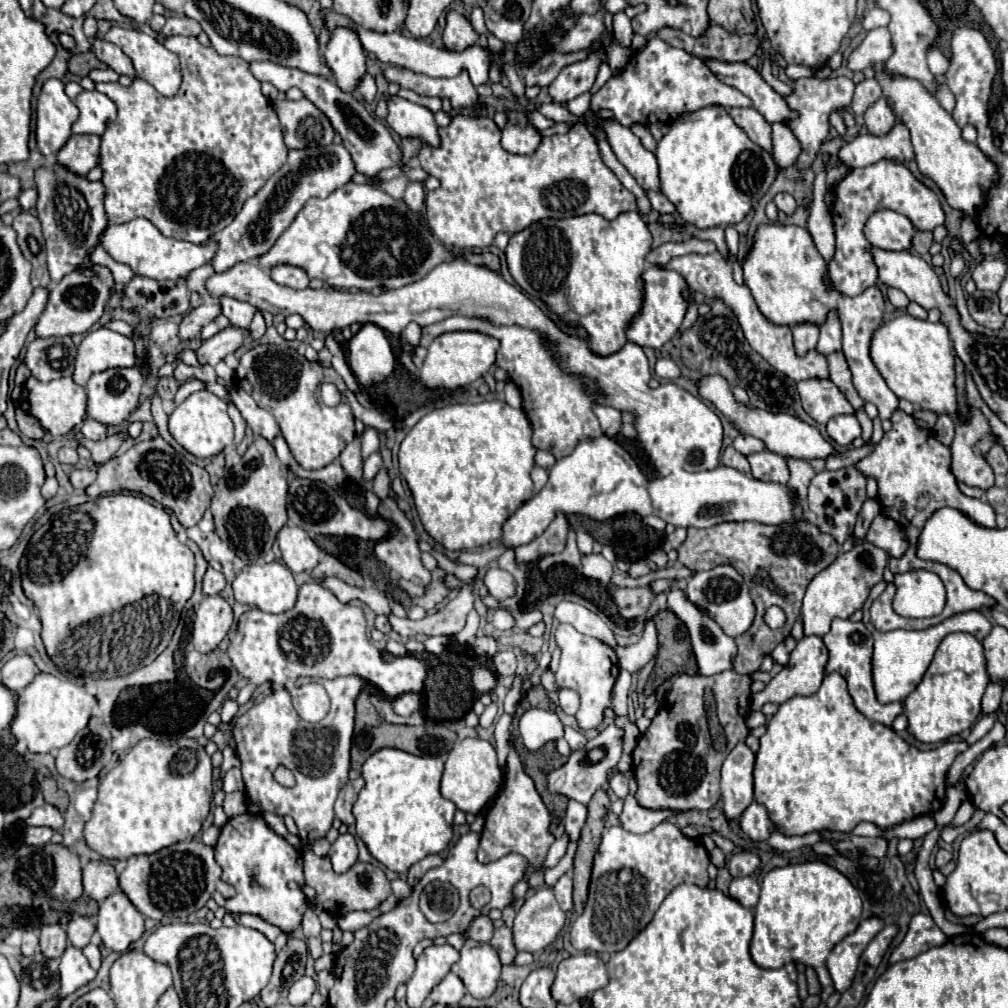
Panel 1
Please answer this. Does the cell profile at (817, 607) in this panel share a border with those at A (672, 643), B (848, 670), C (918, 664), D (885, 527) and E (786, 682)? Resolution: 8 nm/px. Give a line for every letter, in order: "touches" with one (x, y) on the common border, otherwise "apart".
A: apart
B: touches (832, 621)
C: touches (869, 593)
D: touches (878, 547)
E: touches (813, 634)

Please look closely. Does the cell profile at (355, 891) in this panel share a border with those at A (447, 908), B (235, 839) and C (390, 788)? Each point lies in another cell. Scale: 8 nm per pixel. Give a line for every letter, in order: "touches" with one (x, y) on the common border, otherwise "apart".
A: apart
B: touches (302, 868)
C: touches (382, 866)

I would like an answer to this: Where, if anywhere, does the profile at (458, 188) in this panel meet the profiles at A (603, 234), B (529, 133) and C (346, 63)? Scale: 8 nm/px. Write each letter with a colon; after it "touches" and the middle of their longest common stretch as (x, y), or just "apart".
A: touches (572, 217)
B: touches (517, 153)
C: apart

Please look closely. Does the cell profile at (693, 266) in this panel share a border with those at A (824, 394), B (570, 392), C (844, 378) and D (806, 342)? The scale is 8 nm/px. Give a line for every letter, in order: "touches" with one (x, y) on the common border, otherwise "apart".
A: touches (812, 377)
B: apart
C: touches (827, 365)
D: touches (794, 348)

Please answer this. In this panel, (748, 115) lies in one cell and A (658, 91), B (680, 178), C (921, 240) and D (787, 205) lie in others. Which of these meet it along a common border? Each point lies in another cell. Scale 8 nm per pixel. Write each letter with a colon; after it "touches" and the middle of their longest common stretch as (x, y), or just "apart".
A: touches (739, 106)
B: touches (746, 132)
C: apart
D: apart

